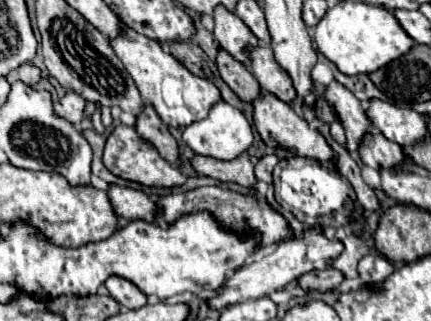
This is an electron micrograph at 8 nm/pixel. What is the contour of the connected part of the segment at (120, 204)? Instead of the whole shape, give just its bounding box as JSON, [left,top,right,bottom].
[108,185,158,223]

